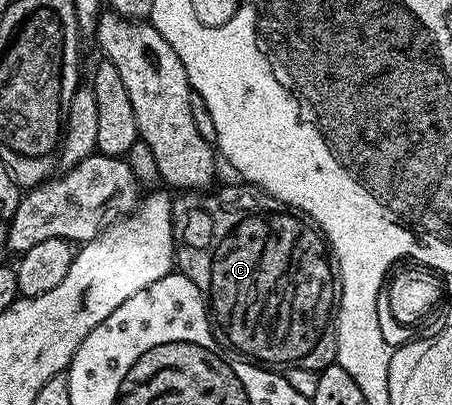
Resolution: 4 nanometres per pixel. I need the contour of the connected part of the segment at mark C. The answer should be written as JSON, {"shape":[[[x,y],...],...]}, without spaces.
{"shape":[[[251,184],[240,186],[224,186],[221,190],[211,192],[180,192],[172,199],[172,231],[176,241],[175,269],[186,275],[203,292],[211,317],[218,327],[219,333],[228,337],[227,345],[233,351],[239,352],[245,359],[267,364],[272,368],[310,369],[317,372],[325,366],[336,362],[336,307],[338,305],[338,274],[330,257],[328,239],[320,230],[320,225],[301,210],[293,210],[276,198],[269,198],[265,190]]]}

